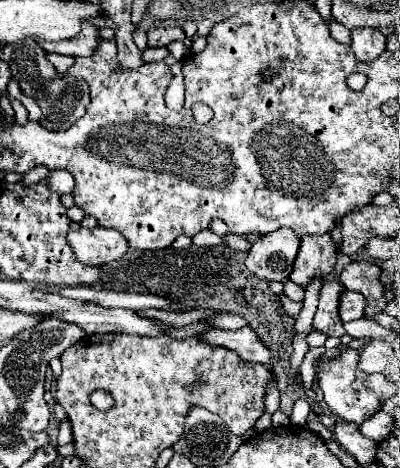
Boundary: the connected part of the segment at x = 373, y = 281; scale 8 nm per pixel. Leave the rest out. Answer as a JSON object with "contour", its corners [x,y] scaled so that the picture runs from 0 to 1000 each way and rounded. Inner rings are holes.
{"contour":[[[880,558],[860,571],[860,579],[850,583],[855,605],[880,618],[895,622],[915,635],[915,673],[920,682],[930,682],[940,669],[950,669],[960,660],[960,630],[955,630],[955,609],[950,609],[950,571],[935,558]]]}

